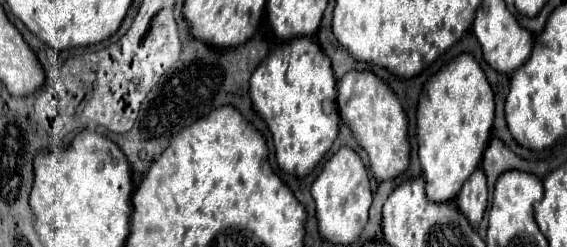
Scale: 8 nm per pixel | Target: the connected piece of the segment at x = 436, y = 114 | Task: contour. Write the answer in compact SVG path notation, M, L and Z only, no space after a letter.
M460 54L458 58L450 60L424 84L416 108L416 140L422 176L426 182L426 194L430 202L450 202L458 196L464 180L480 164L480 158L490 138L492 122L494 122L494 94L486 80L486 74L482 72L472 54Z

